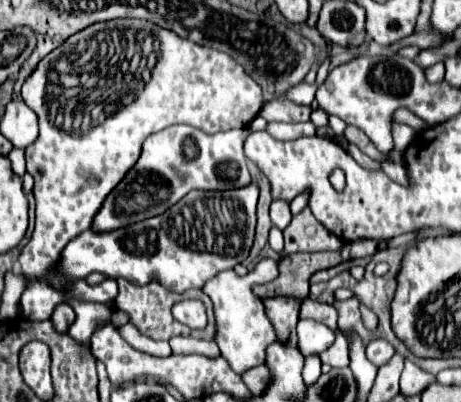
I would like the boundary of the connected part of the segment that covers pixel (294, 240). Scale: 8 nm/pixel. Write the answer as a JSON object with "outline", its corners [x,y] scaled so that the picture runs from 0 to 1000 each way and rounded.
{"outline":[[[664,512],[633,552],[612,572],[620,612],[612,622],[612,642],[638,627],[694,627],[694,622],[729,622],[742,617],[746,602],[720,587],[672,527]]]}

